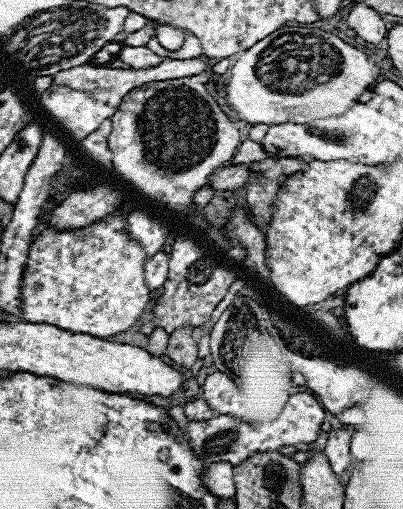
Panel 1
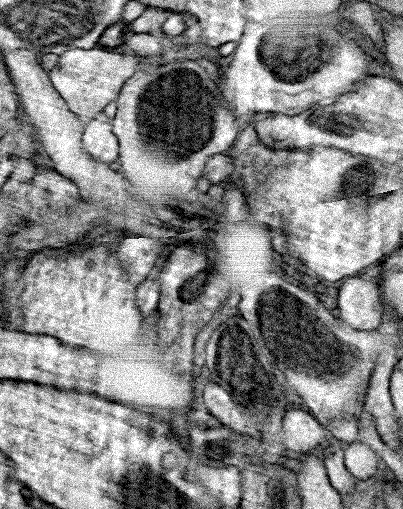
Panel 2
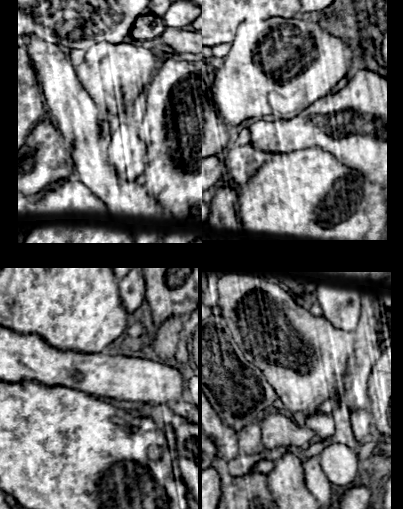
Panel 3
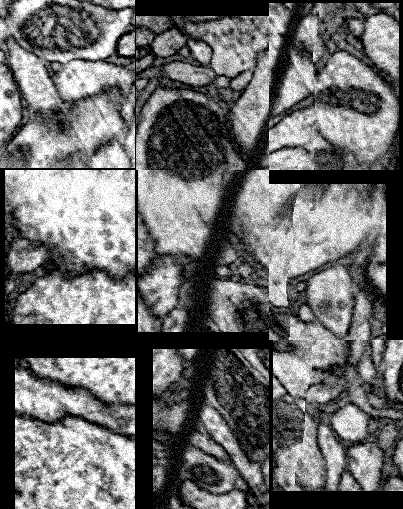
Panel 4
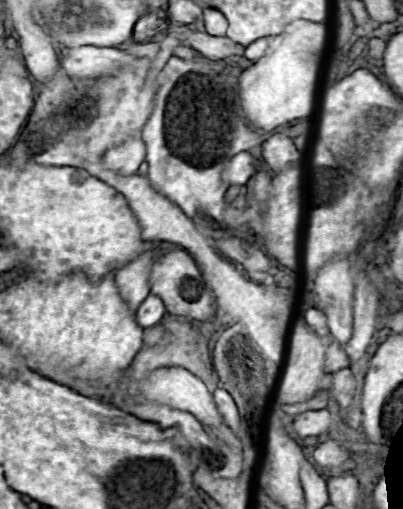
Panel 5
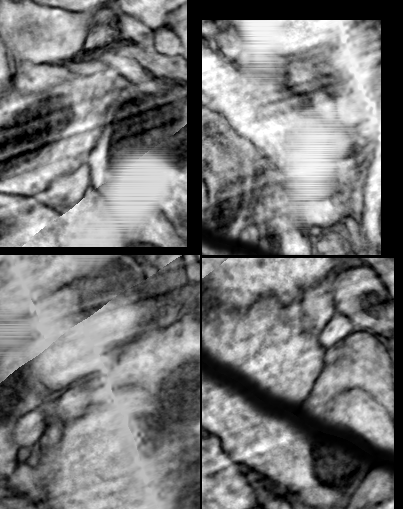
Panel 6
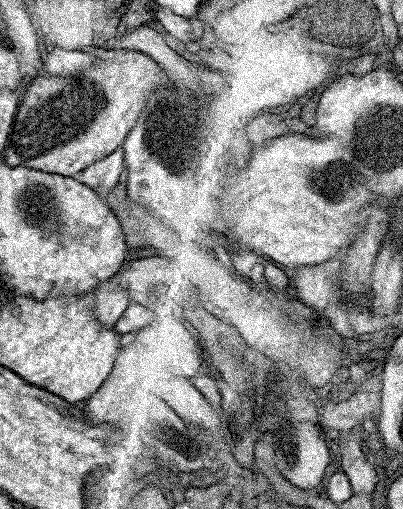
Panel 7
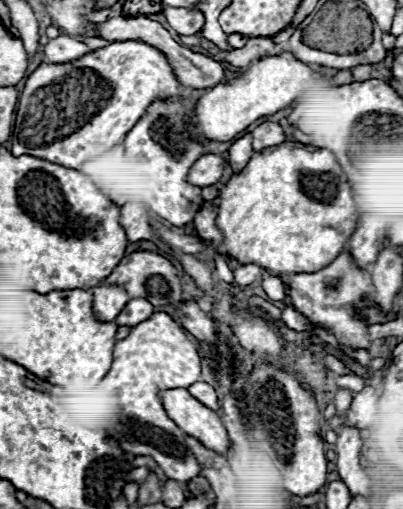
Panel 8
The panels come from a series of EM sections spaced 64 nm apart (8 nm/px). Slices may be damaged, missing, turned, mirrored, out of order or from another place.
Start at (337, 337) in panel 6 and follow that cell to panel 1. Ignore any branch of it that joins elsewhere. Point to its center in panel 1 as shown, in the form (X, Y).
(157, 266)

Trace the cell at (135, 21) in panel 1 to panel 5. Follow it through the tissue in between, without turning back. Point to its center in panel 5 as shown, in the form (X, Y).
(157, 1)

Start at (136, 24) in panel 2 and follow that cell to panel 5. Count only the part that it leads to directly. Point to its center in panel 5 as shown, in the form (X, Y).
(181, 9)

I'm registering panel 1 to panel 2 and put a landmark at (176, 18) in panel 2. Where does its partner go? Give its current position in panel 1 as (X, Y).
(175, 32)

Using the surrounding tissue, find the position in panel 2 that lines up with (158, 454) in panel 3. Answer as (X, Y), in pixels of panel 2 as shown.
(173, 458)

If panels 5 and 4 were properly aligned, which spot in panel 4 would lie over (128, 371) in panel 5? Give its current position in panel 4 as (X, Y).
(161, 401)

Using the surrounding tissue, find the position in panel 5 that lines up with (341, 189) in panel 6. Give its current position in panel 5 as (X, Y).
(338, 398)

